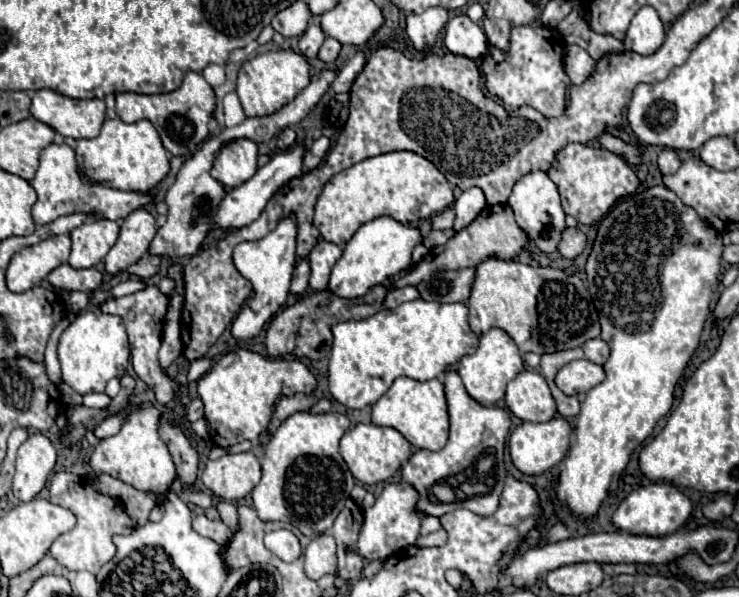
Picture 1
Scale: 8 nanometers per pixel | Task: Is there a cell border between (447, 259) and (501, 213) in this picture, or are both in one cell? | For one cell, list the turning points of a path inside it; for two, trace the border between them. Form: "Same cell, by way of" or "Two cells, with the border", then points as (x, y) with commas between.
Same cell, by way of (456, 250), (483, 237)

